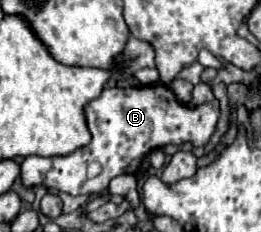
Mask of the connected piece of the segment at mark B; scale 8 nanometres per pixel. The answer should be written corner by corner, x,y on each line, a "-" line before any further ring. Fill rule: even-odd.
153,84
141,88
105,88
101,96
83,108
83,114
91,132
91,142
69,156
27,156
21,164
21,180
25,186
45,186
73,196
103,194
115,176
137,174
151,150
185,142
205,146
217,128
221,108
219,100
191,108
181,104
169,86
-
91,164
99,164
99,174
89,176

